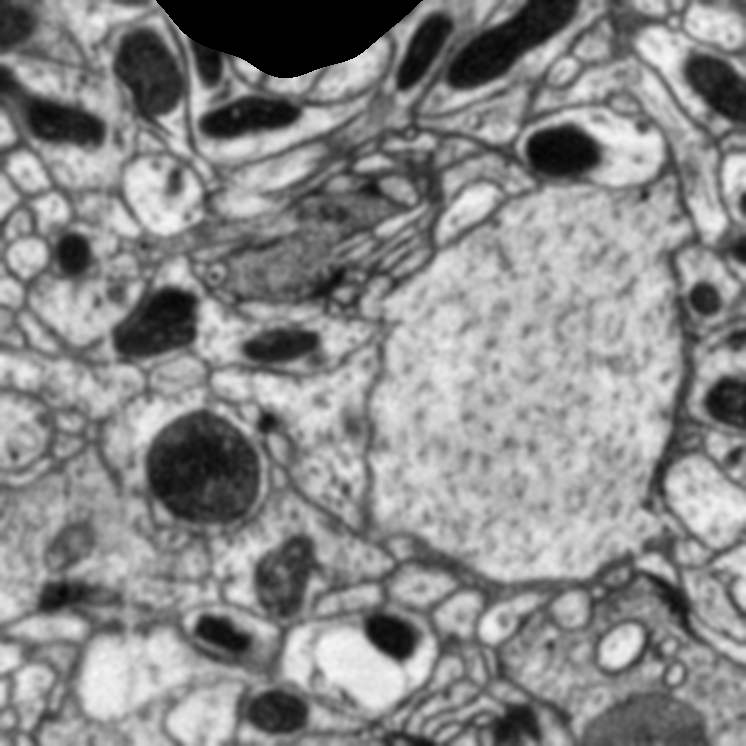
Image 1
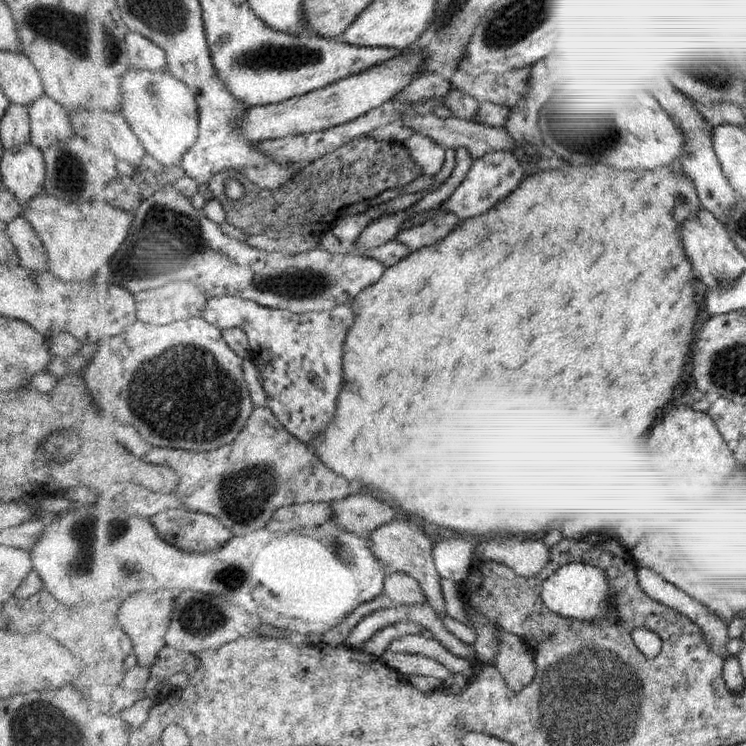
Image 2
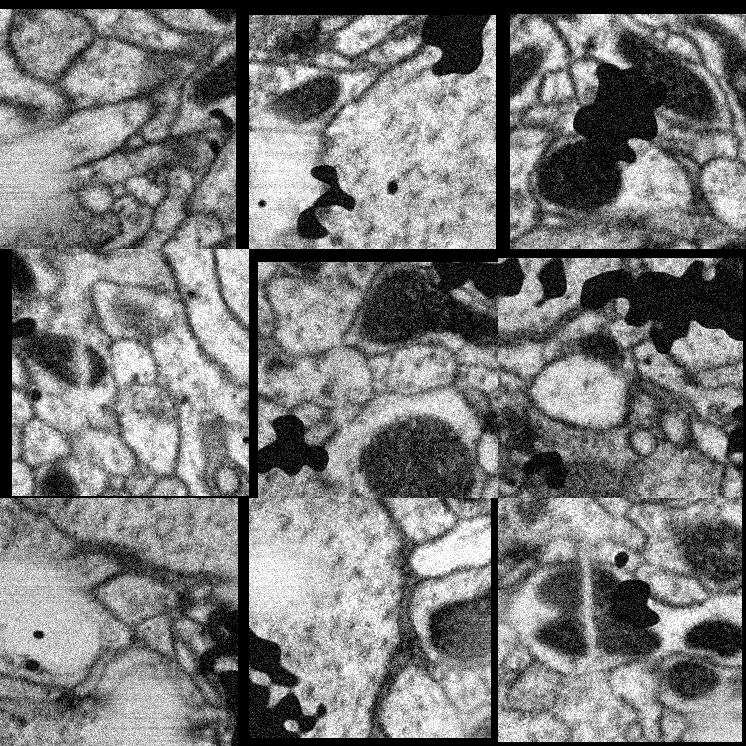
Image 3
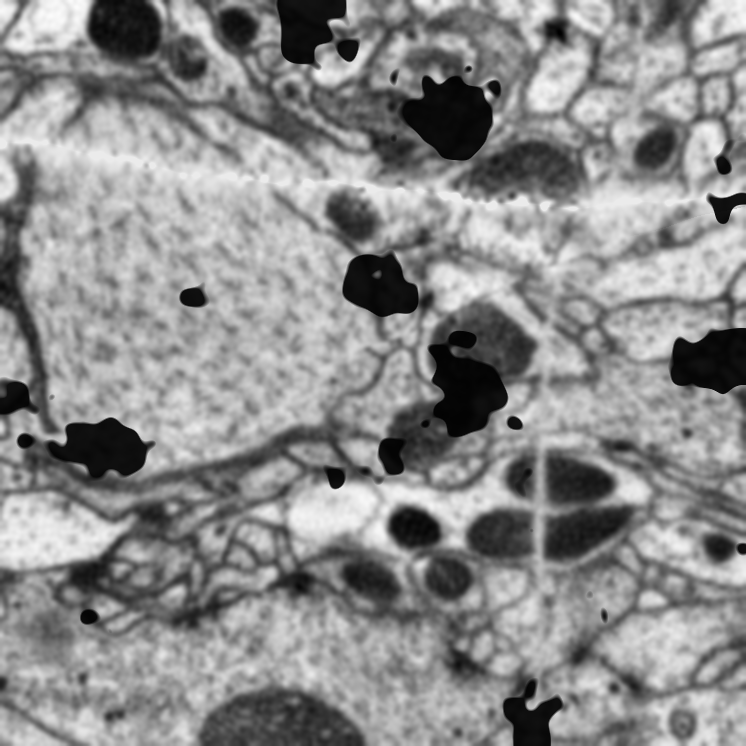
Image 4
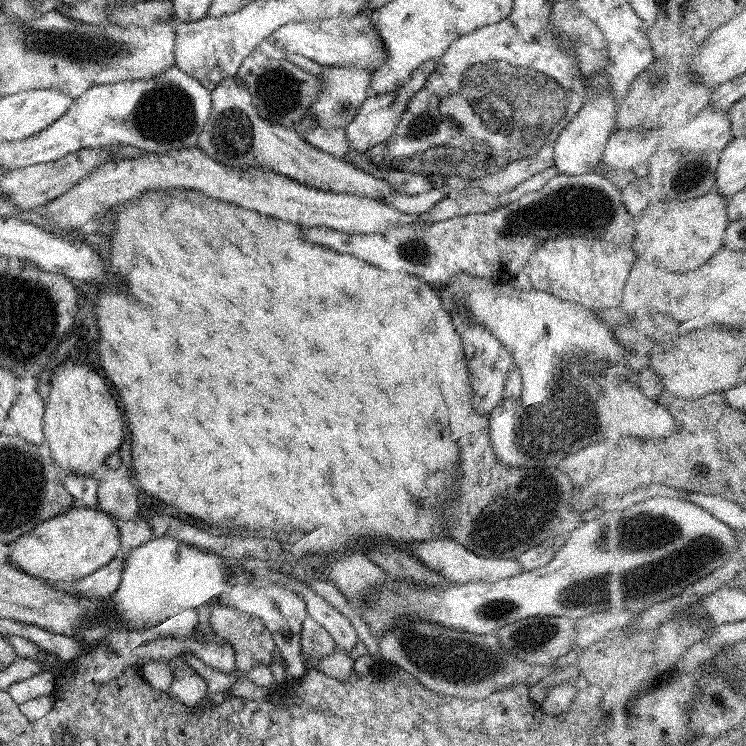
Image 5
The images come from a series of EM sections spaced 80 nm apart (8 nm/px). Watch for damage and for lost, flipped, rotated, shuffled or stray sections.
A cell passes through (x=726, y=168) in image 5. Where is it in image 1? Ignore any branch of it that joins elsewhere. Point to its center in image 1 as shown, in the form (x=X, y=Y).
(x=28, y=256)

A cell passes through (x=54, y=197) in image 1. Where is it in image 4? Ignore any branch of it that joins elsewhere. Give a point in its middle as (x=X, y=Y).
(x=679, y=100)

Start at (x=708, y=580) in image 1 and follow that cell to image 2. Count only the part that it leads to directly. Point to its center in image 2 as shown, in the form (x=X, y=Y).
(x=659, y=551)

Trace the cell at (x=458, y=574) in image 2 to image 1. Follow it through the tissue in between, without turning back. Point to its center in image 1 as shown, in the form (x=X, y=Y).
(x=502, y=621)

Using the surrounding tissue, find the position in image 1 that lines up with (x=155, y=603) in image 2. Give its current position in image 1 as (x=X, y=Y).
(x=207, y=704)

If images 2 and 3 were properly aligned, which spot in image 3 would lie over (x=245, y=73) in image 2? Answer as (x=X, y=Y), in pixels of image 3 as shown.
(x=229, y=365)

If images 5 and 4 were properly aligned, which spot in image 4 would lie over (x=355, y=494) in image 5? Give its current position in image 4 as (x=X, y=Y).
(x=260, y=429)

